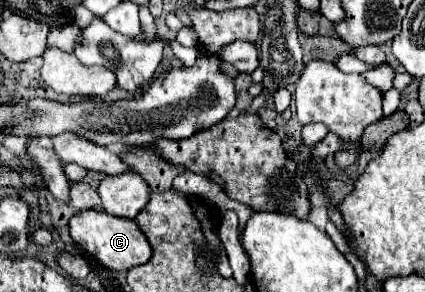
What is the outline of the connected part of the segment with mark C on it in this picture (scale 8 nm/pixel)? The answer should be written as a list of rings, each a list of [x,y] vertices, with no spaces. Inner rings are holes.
[[[86,210],[70,218],[70,236],[76,244],[80,244],[90,256],[94,256],[98,262],[102,262],[110,270],[130,270],[134,266],[146,264],[152,258],[152,248],[144,236],[144,232],[138,228],[134,220],[124,220],[118,216],[110,216],[106,212]]]

